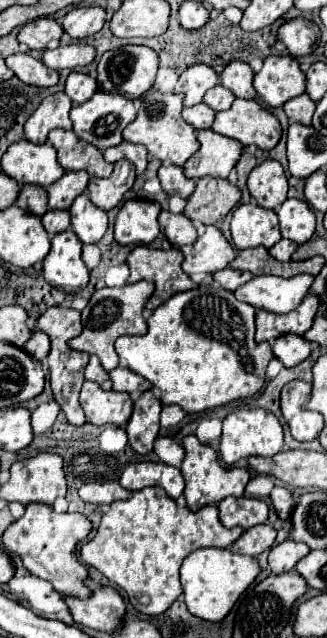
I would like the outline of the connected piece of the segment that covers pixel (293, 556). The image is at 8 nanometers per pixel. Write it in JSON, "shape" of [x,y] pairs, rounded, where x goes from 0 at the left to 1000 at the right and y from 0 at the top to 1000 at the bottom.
{"shape":[[[875,845],[869,851],[844,854],[826,861],[826,870],[820,870],[820,889],[826,889],[826,898],[832,901],[856,901],[856,898],[875,898],[887,892],[899,892],[899,886],[930,873],[942,870],[942,854],[924,854],[911,848],[893,848],[893,845]]]}

